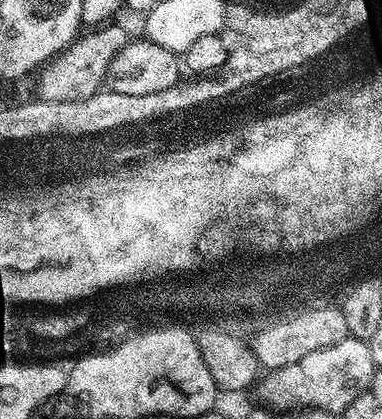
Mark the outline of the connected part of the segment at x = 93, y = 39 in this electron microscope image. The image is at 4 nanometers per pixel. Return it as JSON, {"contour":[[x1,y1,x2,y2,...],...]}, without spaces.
{"contour":[[111,21,79,34,73,43,69,43,53,59,42,64,36,75,37,98,46,101,75,101,91,97,97,91,103,90,105,83,102,82,110,75,110,62,127,42,128,34,126,35,125,29,118,24,118,21]]}

